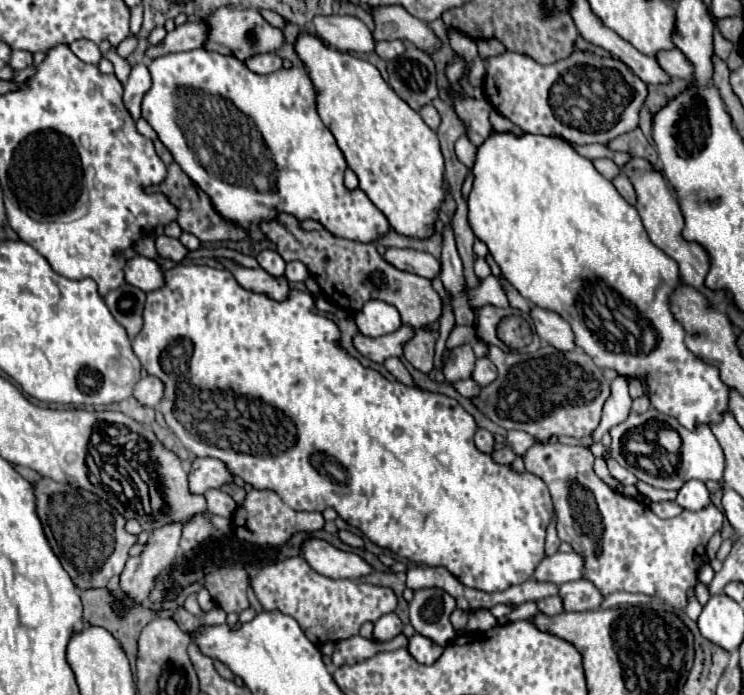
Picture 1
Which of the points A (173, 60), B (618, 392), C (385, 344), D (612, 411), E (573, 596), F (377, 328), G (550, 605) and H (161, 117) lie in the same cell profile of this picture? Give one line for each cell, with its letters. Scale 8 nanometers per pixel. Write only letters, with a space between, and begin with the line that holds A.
A H
B D
C
E
F
G

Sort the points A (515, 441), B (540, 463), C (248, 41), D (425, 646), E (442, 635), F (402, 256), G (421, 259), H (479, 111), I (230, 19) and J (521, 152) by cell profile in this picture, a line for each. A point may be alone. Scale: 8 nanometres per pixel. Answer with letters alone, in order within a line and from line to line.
A
B
C I
D
E
F G
H
J

